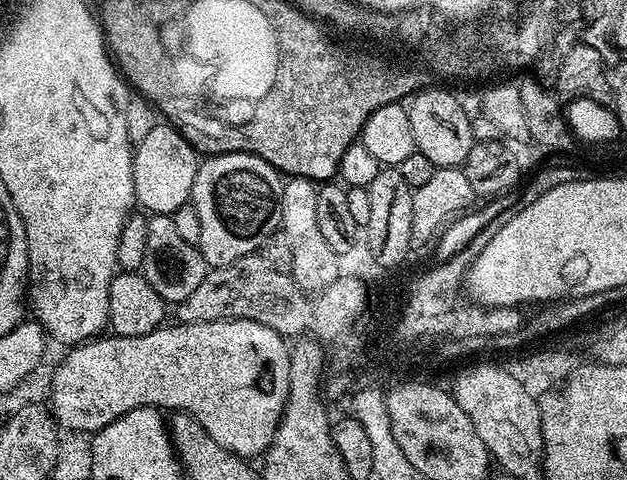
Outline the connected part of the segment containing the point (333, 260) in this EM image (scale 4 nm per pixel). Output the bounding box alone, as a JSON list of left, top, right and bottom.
[279,178,341,293]

